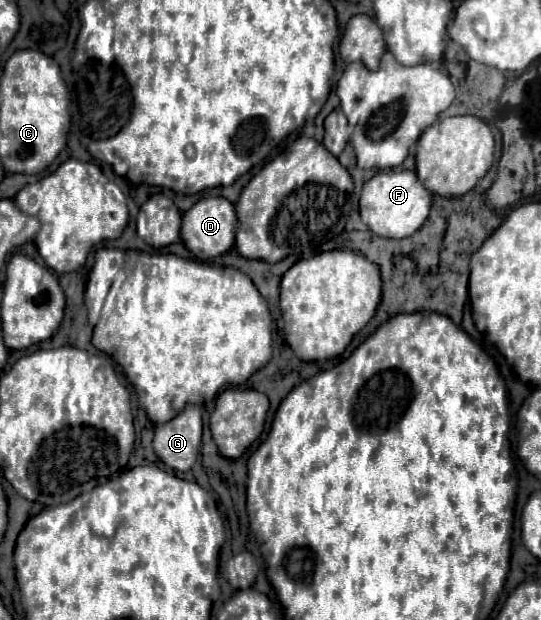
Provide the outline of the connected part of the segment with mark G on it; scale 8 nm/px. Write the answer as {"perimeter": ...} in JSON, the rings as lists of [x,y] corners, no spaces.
{"perimeter":[[[188,405],[172,421],[156,427],[154,451],[164,465],[176,471],[190,471],[198,459],[202,441],[202,411]]]}

